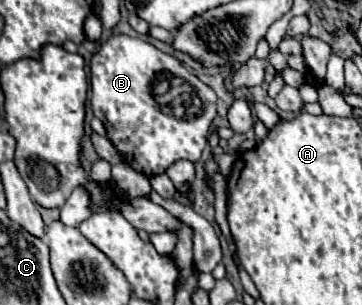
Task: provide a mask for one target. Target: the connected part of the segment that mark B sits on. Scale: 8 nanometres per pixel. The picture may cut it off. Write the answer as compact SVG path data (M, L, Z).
M113 34L107 42L99 44L91 58L91 110L95 118L105 124L105 138L115 146L125 164L149 178L163 174L173 162L181 158L191 162L201 158L201 152L207 146L211 122L217 114L215 104L217 96L207 84L203 84L177 58L161 52L141 38Z

